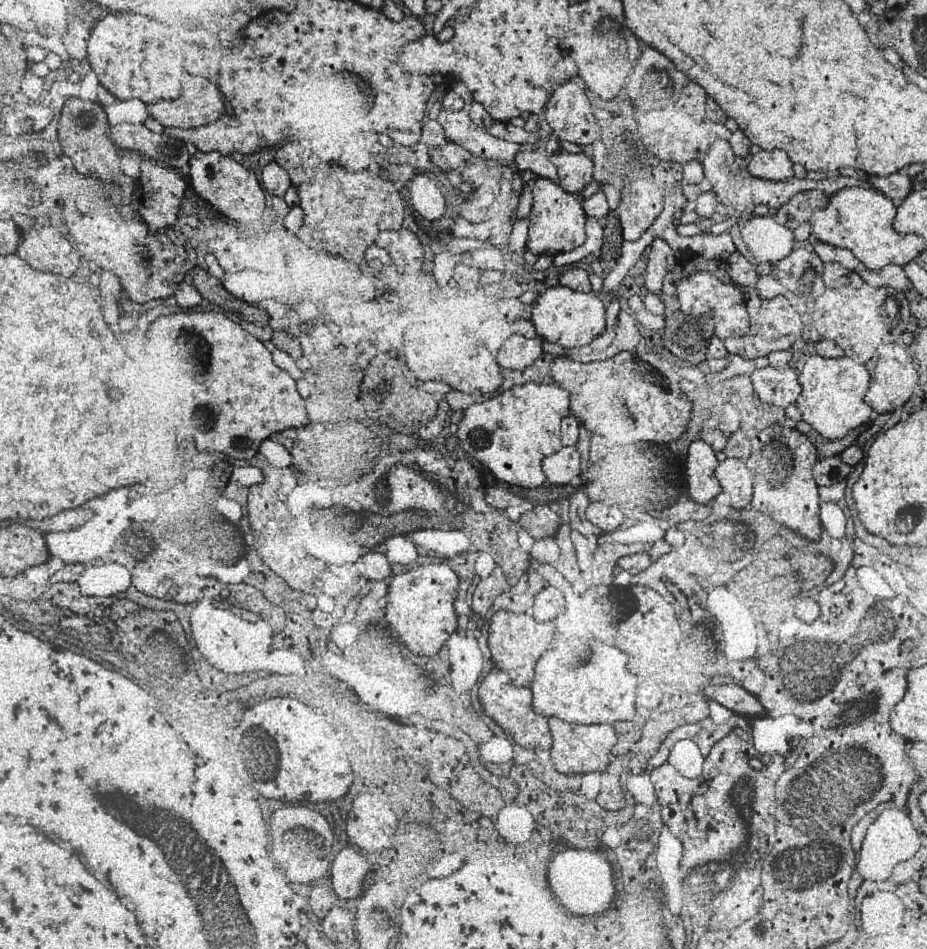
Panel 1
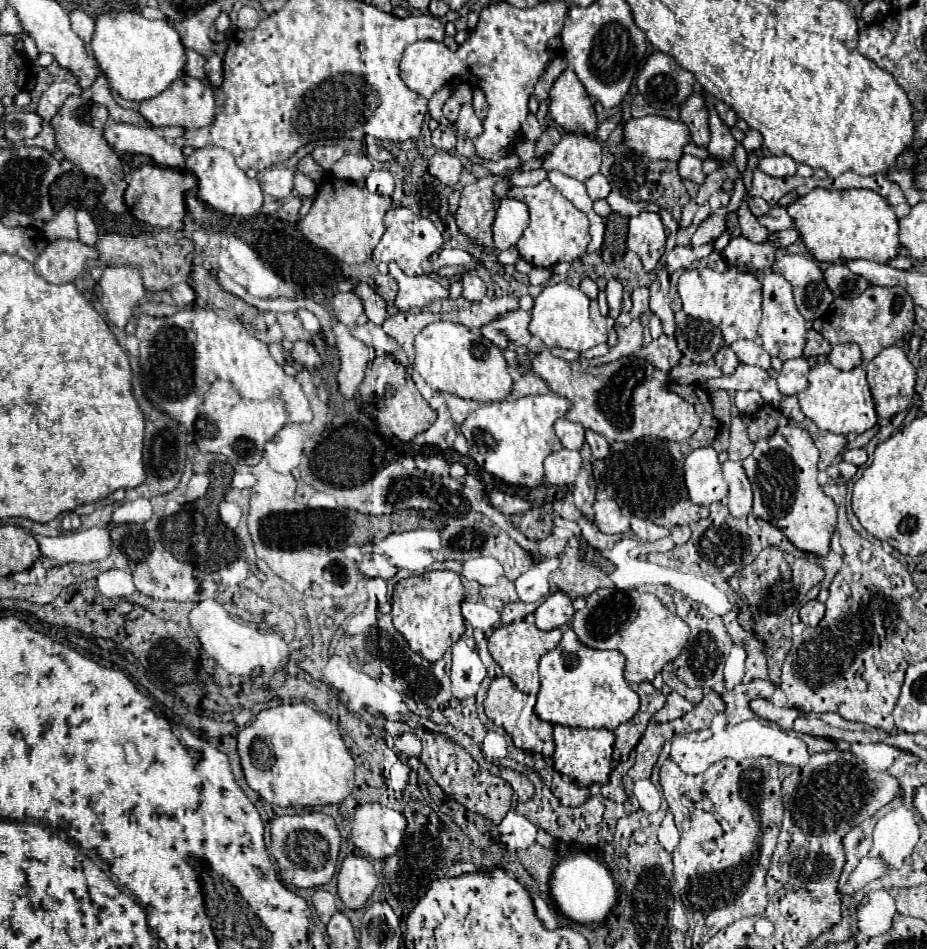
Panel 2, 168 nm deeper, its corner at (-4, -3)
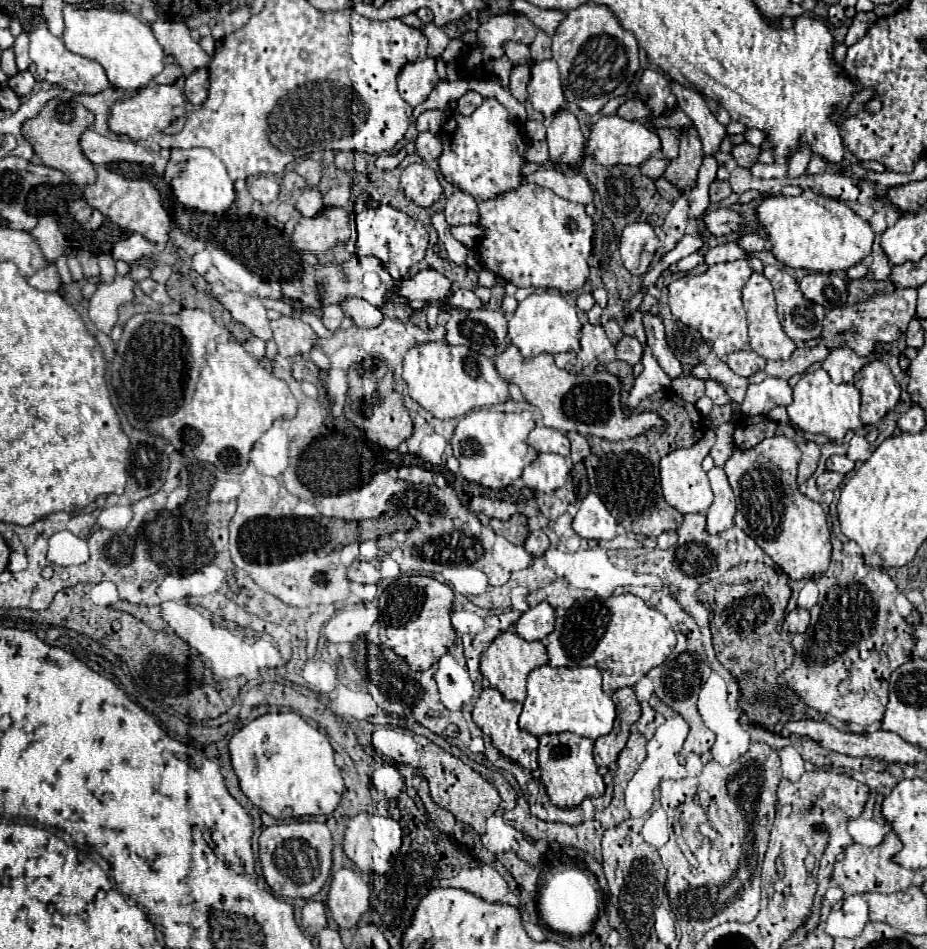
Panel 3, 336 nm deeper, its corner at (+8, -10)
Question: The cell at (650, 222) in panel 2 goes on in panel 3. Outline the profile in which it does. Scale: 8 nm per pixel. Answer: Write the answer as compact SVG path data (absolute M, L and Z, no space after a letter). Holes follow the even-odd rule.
M632 223L624 229L620 239L620 255L624 267L632 275L642 275L658 249L658 237L648 223Z

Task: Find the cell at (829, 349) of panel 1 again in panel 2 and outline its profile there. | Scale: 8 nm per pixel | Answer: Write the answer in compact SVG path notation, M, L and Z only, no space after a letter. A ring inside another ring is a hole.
M836 344L828 354L828 362L840 370L850 370L854 366L860 366L862 354L856 344Z

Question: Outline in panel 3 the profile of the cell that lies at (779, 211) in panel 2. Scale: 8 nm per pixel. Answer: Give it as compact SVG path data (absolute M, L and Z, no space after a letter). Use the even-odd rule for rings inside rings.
M716 209L706 213L704 217L704 227L706 231L710 231L712 235L730 235L730 231L738 231L742 225L742 217L730 209Z

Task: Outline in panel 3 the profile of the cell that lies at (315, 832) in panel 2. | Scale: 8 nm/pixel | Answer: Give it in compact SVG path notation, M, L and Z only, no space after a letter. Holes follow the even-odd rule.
M294 821L266 827L260 835L260 863L272 893L288 899L314 897L330 877L332 845L332 833L324 823Z

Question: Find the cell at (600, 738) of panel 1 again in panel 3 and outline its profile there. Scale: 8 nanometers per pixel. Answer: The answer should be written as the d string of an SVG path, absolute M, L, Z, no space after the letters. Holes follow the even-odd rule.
M556 733L542 735L538 747L538 763L540 763L540 779L546 787L546 795L552 805L562 809L578 807L586 797L600 797L604 793L604 781L598 773L598 765L592 757L594 743L590 739L578 737L574 733Z

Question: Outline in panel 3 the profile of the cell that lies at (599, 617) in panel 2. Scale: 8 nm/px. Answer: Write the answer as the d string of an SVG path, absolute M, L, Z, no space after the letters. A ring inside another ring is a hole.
M624 593L612 595L608 599L580 599L566 611L566 615L556 619L554 631L548 635L546 651L550 667L598 667L602 671L602 689L614 693L620 687L632 687L650 669L658 667L676 645L676 635L670 621L656 609L648 607L640 597Z

